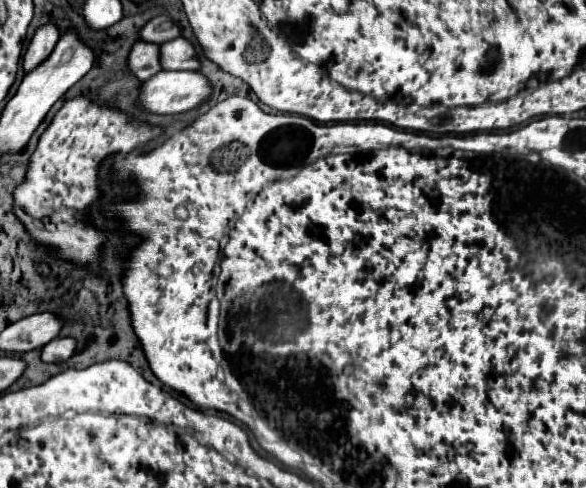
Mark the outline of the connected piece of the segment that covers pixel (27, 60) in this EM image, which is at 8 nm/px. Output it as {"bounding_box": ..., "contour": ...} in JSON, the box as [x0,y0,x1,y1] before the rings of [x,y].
{"bounding_box":[23,21,59,73],"contour":[[[51,21],[45,23],[45,25],[41,25],[35,31],[35,35],[33,35],[33,39],[31,39],[29,47],[27,47],[27,53],[23,57],[25,73],[29,73],[33,67],[37,67],[43,59],[47,59],[51,55],[57,39],[59,39],[59,29]]]}

